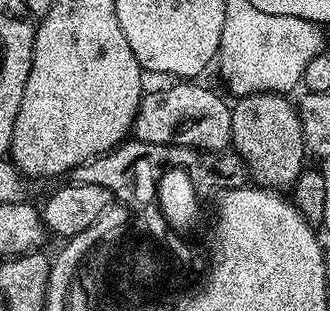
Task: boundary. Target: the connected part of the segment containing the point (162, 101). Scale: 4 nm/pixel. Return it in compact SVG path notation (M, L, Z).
M175 82L164 92L148 91L135 115L133 136L150 144L174 144L181 148L201 148L222 152L231 143L231 109L211 88L199 82Z

